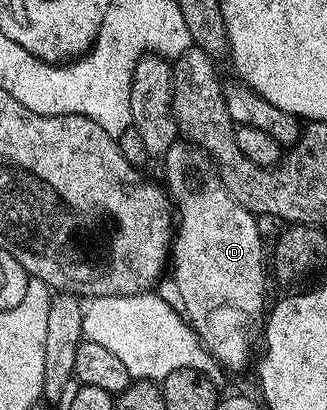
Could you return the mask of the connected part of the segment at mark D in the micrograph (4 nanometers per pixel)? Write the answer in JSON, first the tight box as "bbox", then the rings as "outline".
{"bbox":[161,141,269,372],"outline":[[[186,141],[175,142],[166,155],[162,156],[161,163],[167,170],[166,190],[177,208],[177,226],[173,231],[169,259],[173,264],[173,271],[175,267],[173,280],[181,289],[182,300],[185,301],[182,314],[216,361],[228,372],[239,371],[250,361],[251,346],[264,330],[265,308],[268,306],[269,271],[268,268],[267,271],[263,268],[265,244],[258,235],[258,221],[256,216],[244,209],[227,192],[211,158],[195,144]]]}

